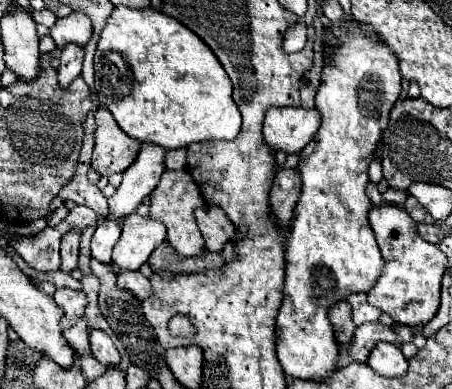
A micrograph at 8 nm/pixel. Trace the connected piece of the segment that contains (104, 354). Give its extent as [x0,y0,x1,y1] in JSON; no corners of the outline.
[89,328,119,366]

